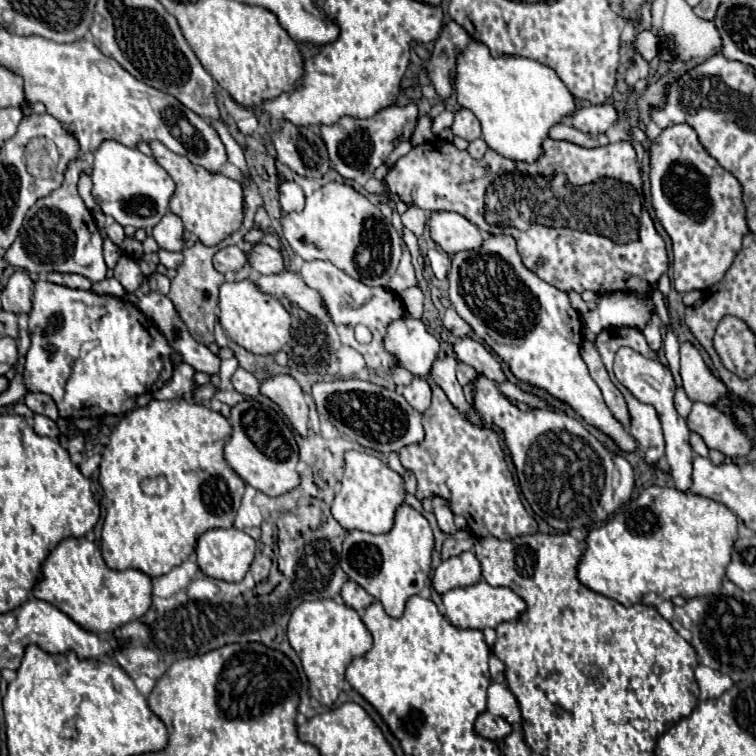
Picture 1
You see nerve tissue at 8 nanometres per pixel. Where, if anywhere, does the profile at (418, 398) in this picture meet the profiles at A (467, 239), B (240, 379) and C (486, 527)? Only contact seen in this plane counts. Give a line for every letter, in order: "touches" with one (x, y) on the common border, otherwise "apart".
A: apart
B: apart
C: touches (430, 397)

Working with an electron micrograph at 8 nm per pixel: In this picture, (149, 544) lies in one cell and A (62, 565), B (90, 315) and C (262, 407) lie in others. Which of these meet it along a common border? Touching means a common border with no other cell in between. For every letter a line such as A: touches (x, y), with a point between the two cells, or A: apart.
A: touches (123, 569)
B: touches (127, 411)
C: touches (225, 457)

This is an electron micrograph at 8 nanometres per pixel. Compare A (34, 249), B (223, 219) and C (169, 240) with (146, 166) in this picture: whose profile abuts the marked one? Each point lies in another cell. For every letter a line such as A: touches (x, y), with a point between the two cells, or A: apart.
A: touches (90, 167)
B: touches (169, 176)
C: touches (158, 222)

